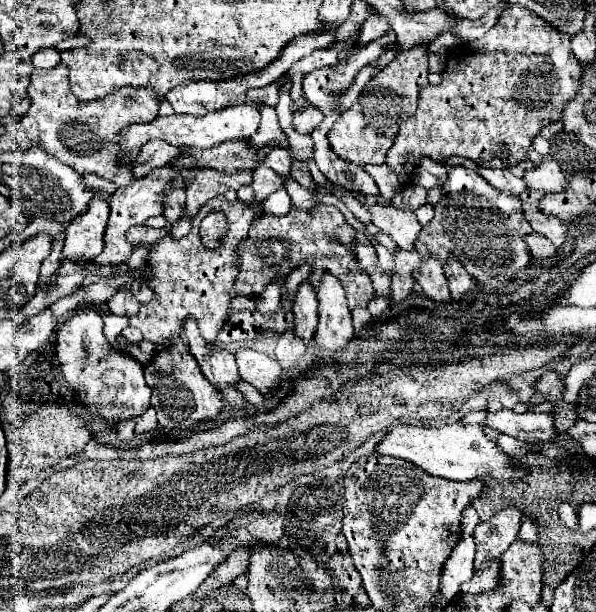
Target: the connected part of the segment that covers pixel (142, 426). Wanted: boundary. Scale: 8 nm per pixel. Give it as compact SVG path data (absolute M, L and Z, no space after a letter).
M149 408L145 410L139 418L137 418L137 426L135 426L135 432L149 432L149 430L155 430L157 428L157 418L155 418L155 408Z

